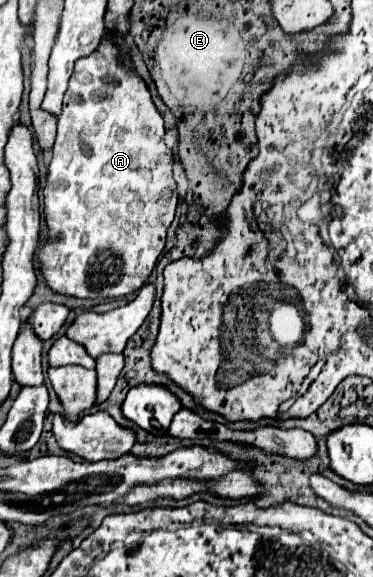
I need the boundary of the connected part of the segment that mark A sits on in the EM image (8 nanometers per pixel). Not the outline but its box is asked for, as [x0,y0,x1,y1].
[38,32,178,298]

